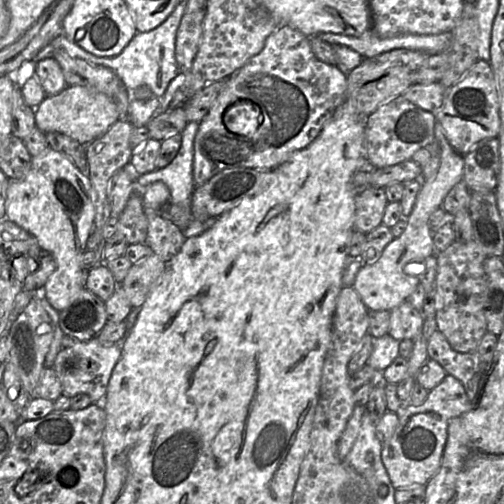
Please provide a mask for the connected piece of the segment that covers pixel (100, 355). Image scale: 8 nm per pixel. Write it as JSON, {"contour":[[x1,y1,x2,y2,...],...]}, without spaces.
{"contour":[[91,338,86,341,79,340,70,347,62,348,56,356,52,366,61,383,62,395,66,395,71,398,77,394,84,393,91,398,92,403,101,403,105,398,112,373,117,362,121,358,122,351,123,344,105,345,97,338]]}

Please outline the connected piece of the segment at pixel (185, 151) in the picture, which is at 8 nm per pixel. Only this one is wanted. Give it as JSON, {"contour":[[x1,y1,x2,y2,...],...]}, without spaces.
{"contour":[[188,122,184,130,181,132,181,147,170,164,161,169,145,173,137,177,136,184,139,189,144,189,148,185,156,181,162,181,170,190,170,203,174,205,171,209,172,222,182,231,186,239,198,236,204,233,207,227,216,219,207,219,204,221,194,219,190,209,191,196,194,191,193,181,193,156,194,156,194,138,197,133,199,123]]}

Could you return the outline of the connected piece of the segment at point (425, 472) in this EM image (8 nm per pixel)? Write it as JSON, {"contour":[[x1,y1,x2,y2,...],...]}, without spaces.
{"contour":[[448,374,438,386,430,390,422,405,403,406,397,413,399,424,392,437,383,443,381,454,383,465,396,490,428,483,441,466,450,421,470,408,471,402,462,383]]}

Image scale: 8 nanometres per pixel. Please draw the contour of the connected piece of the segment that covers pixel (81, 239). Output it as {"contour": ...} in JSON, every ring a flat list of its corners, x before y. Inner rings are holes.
{"contour":[[48,146,32,157,24,178,9,180,5,207,6,217,33,235,40,247,52,255,55,269,44,285,45,296,56,311,66,309,85,287,87,271,82,267,82,256,95,216,88,174,81,172,67,156]]}

